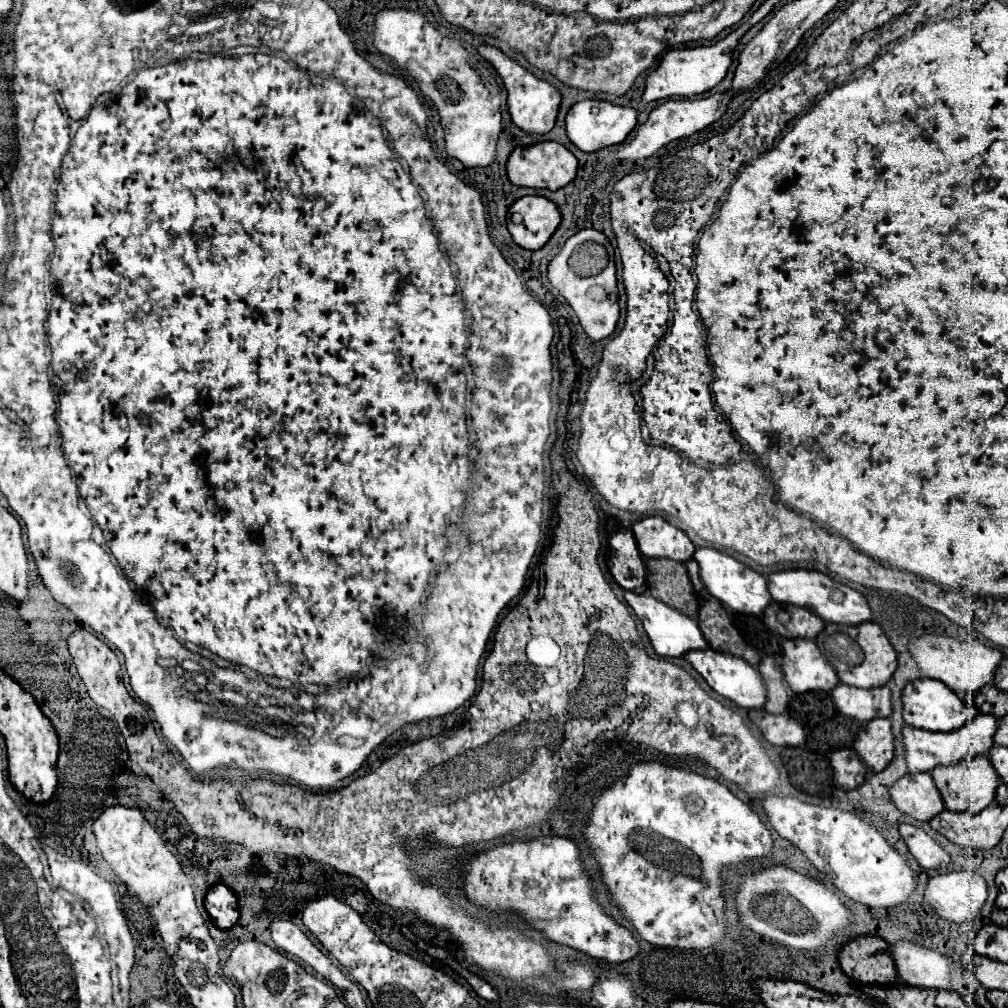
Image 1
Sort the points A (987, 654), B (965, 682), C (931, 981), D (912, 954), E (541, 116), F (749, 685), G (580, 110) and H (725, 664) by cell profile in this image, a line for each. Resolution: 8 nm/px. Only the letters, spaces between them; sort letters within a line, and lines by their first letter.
A B
C D
E
F H
G

